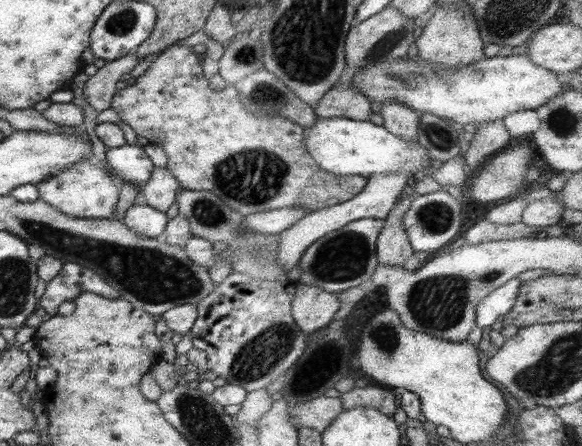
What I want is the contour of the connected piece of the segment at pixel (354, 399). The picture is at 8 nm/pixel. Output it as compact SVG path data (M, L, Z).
M366 386L363 388L352 388L348 392L340 394L343 411L364 406L374 408L385 416L393 416L395 409L395 396L387 388Z

